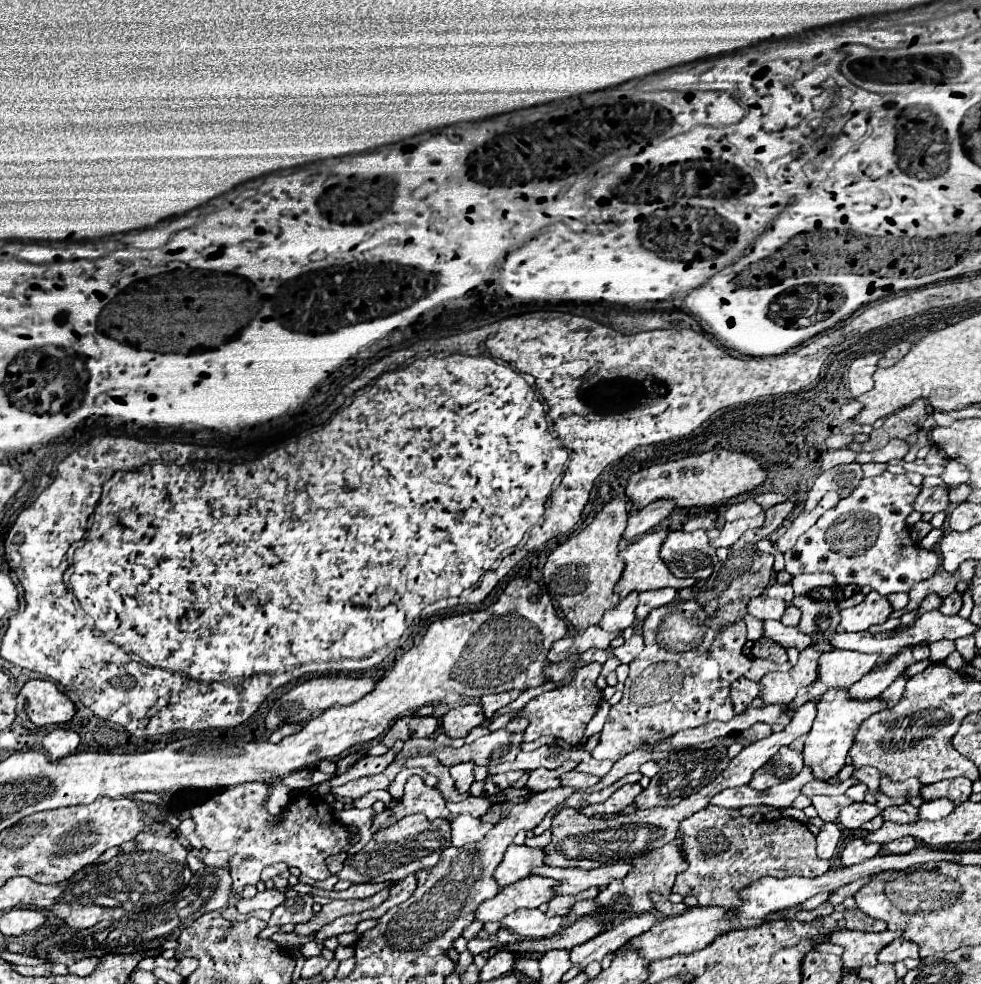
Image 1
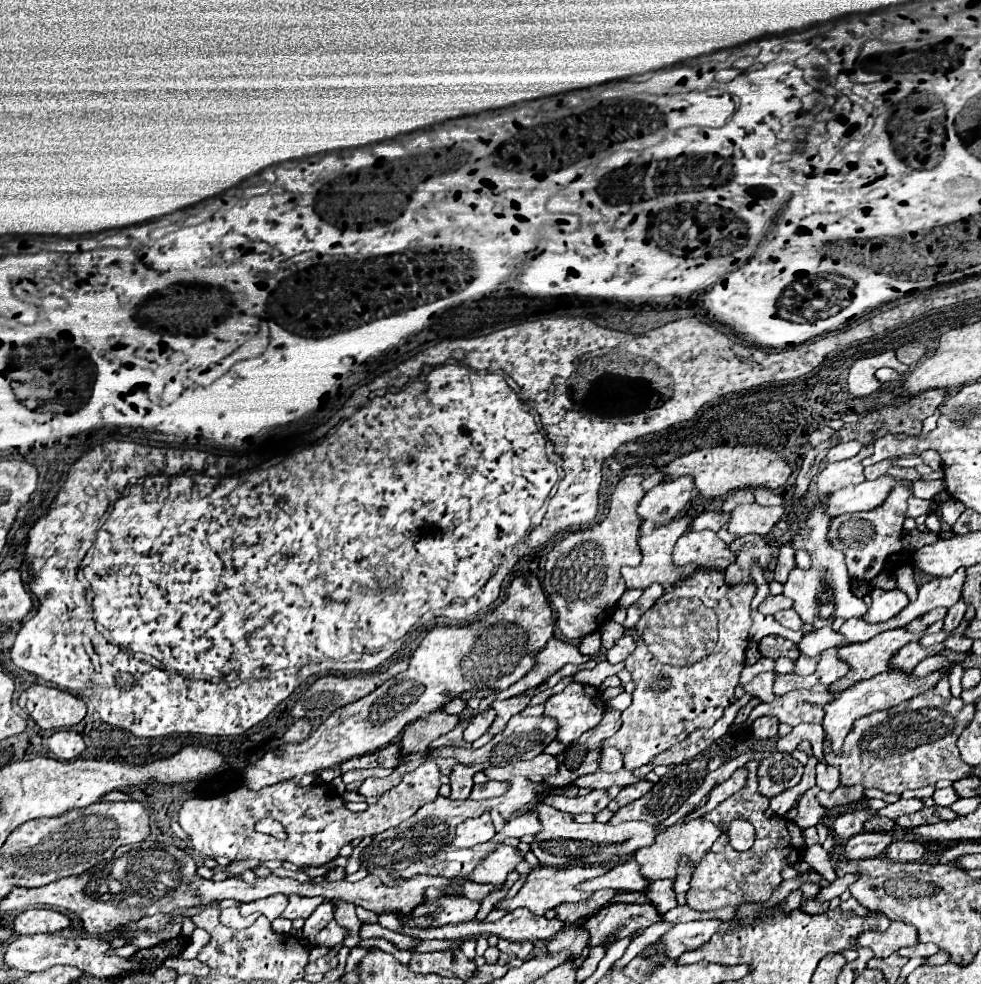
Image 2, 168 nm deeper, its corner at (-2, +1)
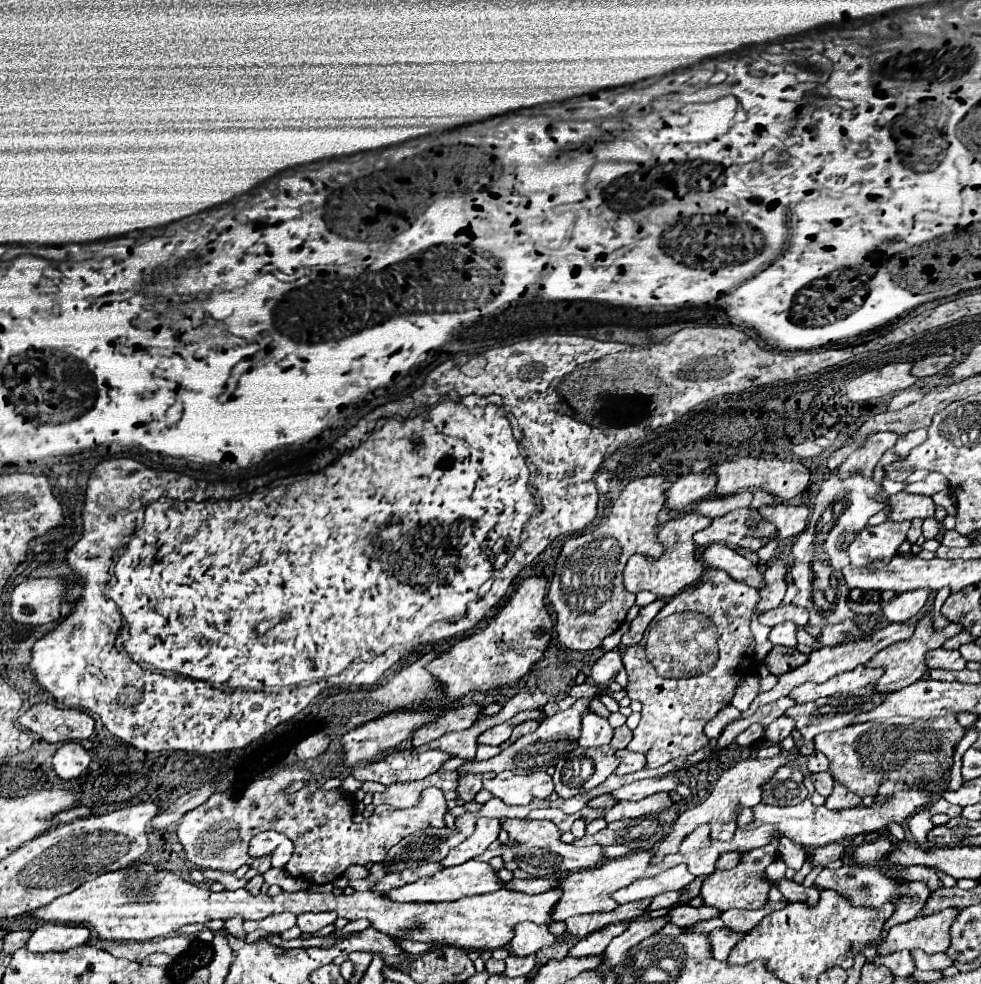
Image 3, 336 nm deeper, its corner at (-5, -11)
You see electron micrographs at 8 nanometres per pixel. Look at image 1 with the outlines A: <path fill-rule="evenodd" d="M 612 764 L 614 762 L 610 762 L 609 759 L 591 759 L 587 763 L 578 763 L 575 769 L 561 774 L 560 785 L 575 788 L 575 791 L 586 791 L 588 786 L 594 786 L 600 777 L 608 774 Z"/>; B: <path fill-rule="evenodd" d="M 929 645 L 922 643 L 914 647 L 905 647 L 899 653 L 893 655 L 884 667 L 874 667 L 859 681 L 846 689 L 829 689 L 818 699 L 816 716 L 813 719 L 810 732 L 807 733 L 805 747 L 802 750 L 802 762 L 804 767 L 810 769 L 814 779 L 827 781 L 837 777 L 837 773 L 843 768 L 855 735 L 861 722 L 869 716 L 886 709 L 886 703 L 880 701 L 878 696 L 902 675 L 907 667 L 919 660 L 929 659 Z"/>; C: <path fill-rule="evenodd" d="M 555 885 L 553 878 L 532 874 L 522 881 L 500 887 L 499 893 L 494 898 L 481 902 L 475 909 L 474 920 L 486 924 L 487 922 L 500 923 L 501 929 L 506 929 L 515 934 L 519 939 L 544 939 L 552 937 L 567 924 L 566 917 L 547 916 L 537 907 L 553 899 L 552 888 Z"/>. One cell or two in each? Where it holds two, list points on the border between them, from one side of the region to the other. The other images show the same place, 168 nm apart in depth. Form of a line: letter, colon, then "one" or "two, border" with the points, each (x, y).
A: two, border (573, 769), (586, 773), (599, 777)
B: two, border (846, 689), (853, 699), (877, 698)
C: two, border (536, 908), (519, 907), (509, 913), (500, 923)

